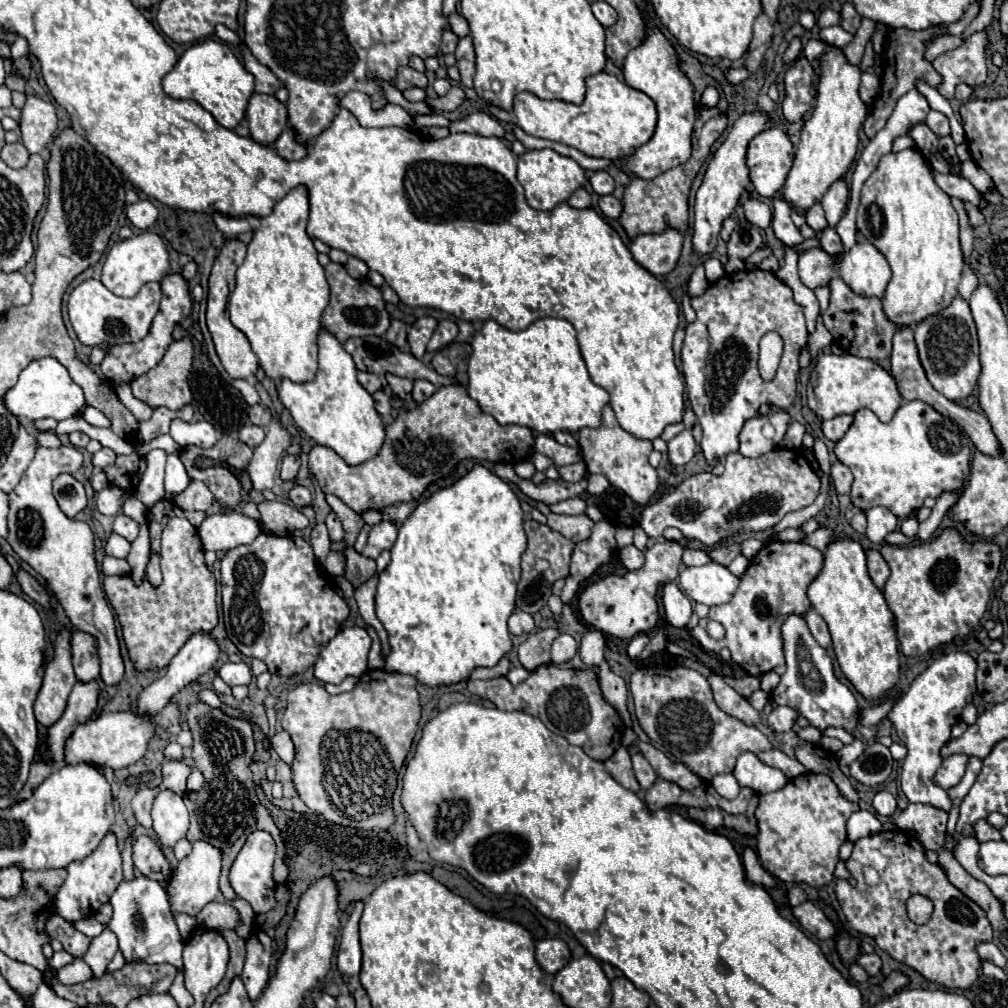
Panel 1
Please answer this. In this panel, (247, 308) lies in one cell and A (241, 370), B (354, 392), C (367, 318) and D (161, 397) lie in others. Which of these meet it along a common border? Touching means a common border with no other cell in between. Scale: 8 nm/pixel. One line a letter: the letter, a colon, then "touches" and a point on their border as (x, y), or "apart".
A: touches (229, 316)
B: touches (317, 366)
C: touches (328, 297)
D: apart

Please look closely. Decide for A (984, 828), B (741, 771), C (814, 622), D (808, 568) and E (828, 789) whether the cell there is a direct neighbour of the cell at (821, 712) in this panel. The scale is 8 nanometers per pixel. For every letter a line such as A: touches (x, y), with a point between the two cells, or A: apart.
A: apart
B: apart
C: touches (812, 635)
D: touches (782, 635)
E: apart

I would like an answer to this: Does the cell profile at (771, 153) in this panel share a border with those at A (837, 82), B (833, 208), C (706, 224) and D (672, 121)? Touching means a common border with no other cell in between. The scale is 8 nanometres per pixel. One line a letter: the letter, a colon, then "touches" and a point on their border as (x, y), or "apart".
A: touches (790, 169)
B: apart
C: touches (746, 153)
D: apart

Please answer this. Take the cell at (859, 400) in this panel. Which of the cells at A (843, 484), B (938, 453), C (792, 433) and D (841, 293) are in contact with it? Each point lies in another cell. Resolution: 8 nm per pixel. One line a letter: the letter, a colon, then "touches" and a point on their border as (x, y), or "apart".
A: apart
B: touches (876, 415)
C: apart
D: touches (859, 356)

